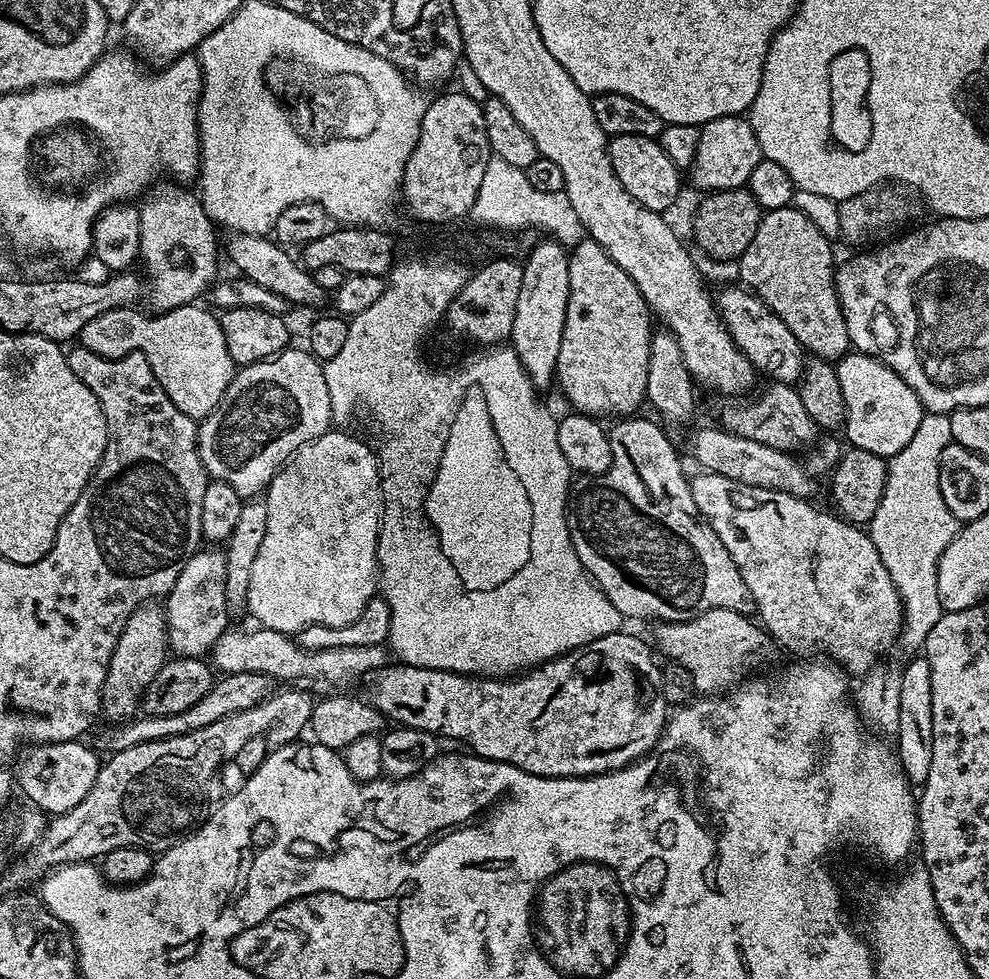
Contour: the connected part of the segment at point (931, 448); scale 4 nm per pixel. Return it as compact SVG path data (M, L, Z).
M925 411L922 422L918 422L918 430L914 438L910 438L908 445L902 446L902 450L898 450L898 454L894 454L887 461L885 489L882 490L878 510L875 511L871 523L866 528L882 558L882 566L886 566L904 602L904 625L894 641L894 649L896 648L897 654L904 656L903 658L915 657L923 649L926 634L934 630L934 622L938 622L942 614L938 602L938 562L946 546L950 546L950 542L958 535L962 527L961 521L956 519L950 506L946 506L942 498L942 490L938 486L938 466L942 458L942 450L946 450L946 446L951 443L953 439L950 434L949 413Z

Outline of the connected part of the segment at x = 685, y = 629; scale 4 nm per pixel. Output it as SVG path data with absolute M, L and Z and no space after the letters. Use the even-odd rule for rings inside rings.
M708 608L702 614L698 614L694 618L690 618L689 620L683 620L682 622L660 622L655 625L656 628L656 644L655 647L658 649L660 647L659 655L661 657L669 656L670 659L673 660L676 664L681 664L682 667L688 671L688 676L692 679L692 684L697 688L697 693L700 694L723 694L729 690L735 689L736 685L741 683L749 675L747 673L751 670L751 668L756 668L760 663L763 662L764 659L767 658L768 655L771 654L772 648L774 649L773 641L770 639L767 632L764 631L763 627L759 623L753 622L751 624L749 617L742 612L735 612L734 610L726 610L725 608Z

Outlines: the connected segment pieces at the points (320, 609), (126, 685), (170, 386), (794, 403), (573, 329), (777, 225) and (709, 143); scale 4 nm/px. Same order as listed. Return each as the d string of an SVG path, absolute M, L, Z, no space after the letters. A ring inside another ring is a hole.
M329 430L314 438L306 446L302 446L292 455L292 459L277 472L271 484L266 489L266 535L262 537L262 546L258 550L254 567L250 569L250 590L246 605L247 615L256 619L255 623L262 628L278 630L289 634L298 634L306 626L330 626L341 628L350 626L366 610L372 597L378 592L378 538L380 537L380 522L382 519L382 497L380 494L380 462L377 453L371 447L367 448L356 436L348 432Z
M145 602L135 612L118 638L114 646L114 654L110 658L110 666L106 670L106 682L100 699L100 710L103 719L108 722L131 720L141 711L140 699L144 697L146 686L154 682L154 674L162 670L169 659L168 622L166 612L156 602Z
M199 303L187 304L152 316L139 312L136 306L106 310L106 314L98 314L98 318L82 326L78 344L104 358L122 358L131 352L149 357L154 378L158 378L170 402L199 422L219 406L238 371L230 358L230 350L226 350L226 334L222 334L220 316L200 307Z
M765 383L765 388L757 394L756 400L748 400L745 404L728 402L724 408L723 427L736 436L750 438L770 446L774 450L782 450L789 454L803 453L812 447L818 439L818 427L811 420L802 404L799 387L791 384Z
M580 238L568 252L570 266L570 298L566 302L566 326L562 326L562 346L558 350L555 383L560 384L571 407L585 416L628 418L646 400L646 366L650 366L650 342L654 317L642 298L634 278L598 246L591 238Z
M779 208L761 215L758 234L740 255L738 267L739 283L786 322L805 353L835 362L848 355L852 343L836 293L837 265L832 264L832 246L833 241L824 237L802 210Z
M743 115L711 120L700 128L698 154L690 169L692 184L696 188L704 188L705 193L743 188L750 178L750 170L754 170L761 159L758 138L754 138L754 130Z

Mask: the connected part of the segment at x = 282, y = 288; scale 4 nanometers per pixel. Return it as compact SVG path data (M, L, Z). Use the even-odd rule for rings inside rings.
M236 234L231 239L228 248L226 244L226 256L232 259L233 266L240 271L237 273L243 279L258 282L258 286L266 286L266 290L274 290L274 294L278 294L289 305L301 304L304 308L312 308L326 299L325 290L318 286L315 275L297 262L293 253L277 244L275 239L254 234Z

